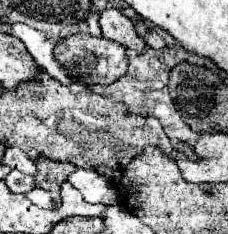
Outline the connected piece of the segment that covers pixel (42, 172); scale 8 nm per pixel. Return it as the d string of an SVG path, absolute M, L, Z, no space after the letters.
M43 155L35 159L35 165L37 165L37 175L33 175L35 187L47 189L51 193L51 197L53 197L53 205L57 207L61 203L61 195L59 195L61 185L75 171L75 165L51 161L51 159L43 157Z

